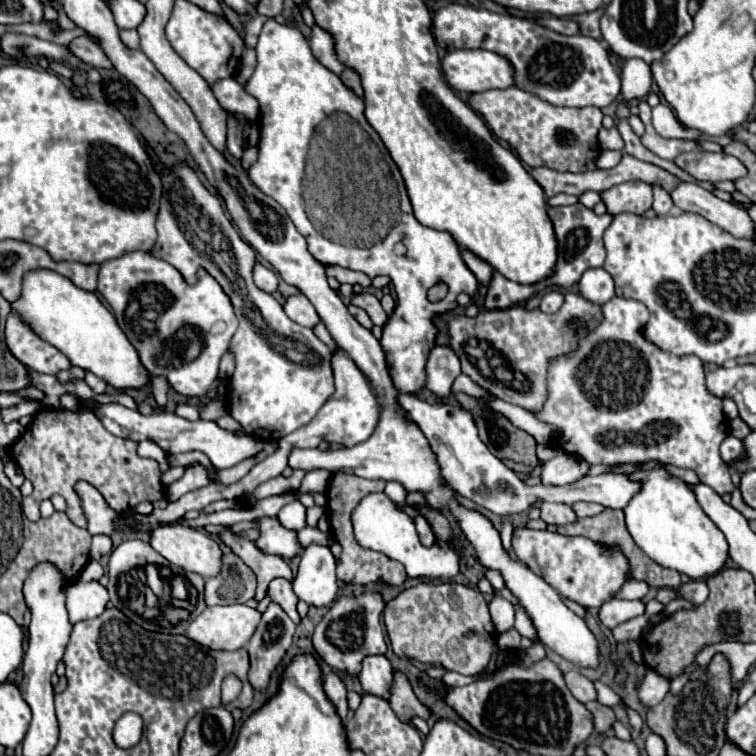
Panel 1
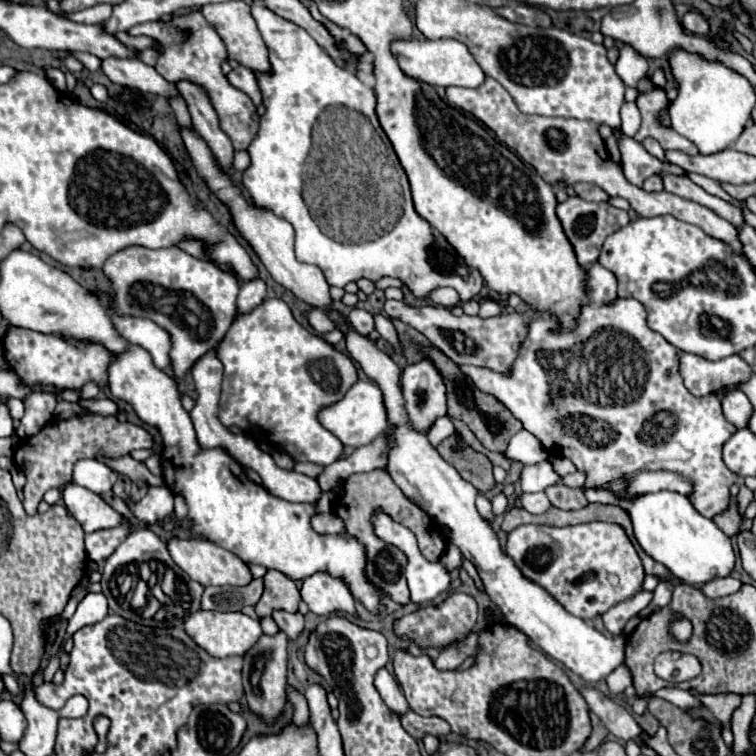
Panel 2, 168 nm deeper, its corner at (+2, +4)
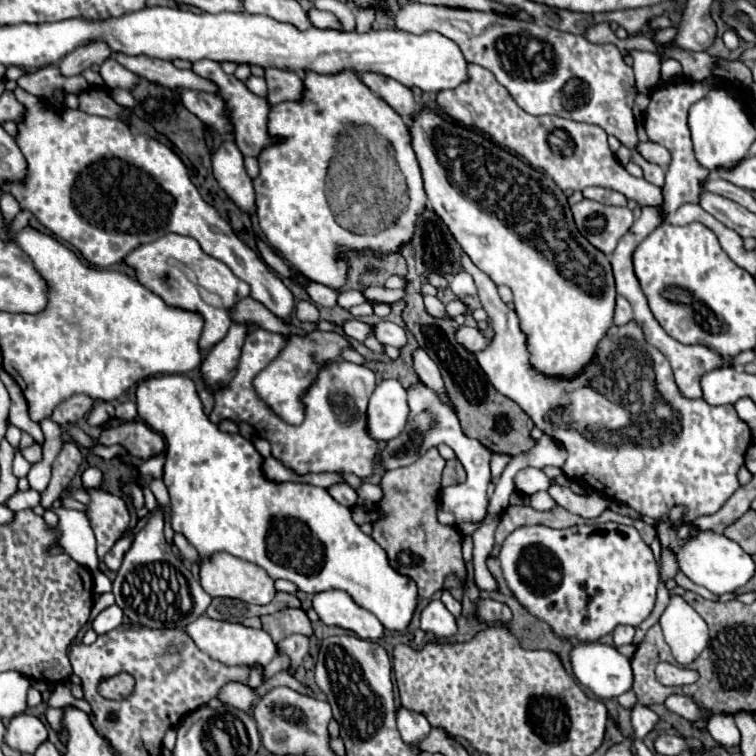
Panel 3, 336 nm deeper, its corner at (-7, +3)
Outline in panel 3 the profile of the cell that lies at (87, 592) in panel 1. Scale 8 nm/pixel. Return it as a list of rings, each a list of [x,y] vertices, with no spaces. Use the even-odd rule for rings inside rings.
[[[113,604],[113,606],[109,606],[109,608],[105,608],[103,612],[97,614],[97,618],[91,622],[91,628],[97,634],[105,634],[105,632],[117,628],[121,622],[123,622],[123,612],[121,612],[119,606]]]

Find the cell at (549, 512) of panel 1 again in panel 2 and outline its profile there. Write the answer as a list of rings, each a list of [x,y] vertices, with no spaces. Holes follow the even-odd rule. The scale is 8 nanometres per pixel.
[[[524,493],[522,507],[530,513],[544,513],[550,507],[550,501],[544,493]]]

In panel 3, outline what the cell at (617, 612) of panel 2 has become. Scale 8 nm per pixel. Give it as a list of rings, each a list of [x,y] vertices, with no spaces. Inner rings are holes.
[[[617,626],[613,630],[613,638],[615,638],[615,646],[623,646],[623,644],[631,644],[635,634],[633,626]]]

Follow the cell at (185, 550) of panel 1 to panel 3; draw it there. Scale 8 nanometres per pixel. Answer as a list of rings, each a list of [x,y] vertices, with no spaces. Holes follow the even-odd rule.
[[[217,552],[217,554],[211,554],[211,558],[201,560],[199,582],[201,582],[203,590],[211,596],[239,598],[243,602],[253,602],[253,604],[269,604],[275,594],[273,580],[267,576],[267,572],[263,568],[259,568],[251,562],[243,562],[241,558],[235,558],[227,552]]]

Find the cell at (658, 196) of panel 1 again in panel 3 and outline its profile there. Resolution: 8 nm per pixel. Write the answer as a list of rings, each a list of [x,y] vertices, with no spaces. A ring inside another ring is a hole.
[[[633,154],[631,160],[643,168],[643,178],[645,178],[647,182],[651,182],[651,184],[655,184],[655,186],[663,186],[663,174],[665,174],[665,170],[663,170],[661,166],[643,160],[639,154]]]

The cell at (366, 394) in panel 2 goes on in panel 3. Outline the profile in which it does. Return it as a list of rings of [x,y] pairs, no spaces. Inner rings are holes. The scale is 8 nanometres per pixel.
[[[397,380],[377,384],[367,406],[367,434],[377,442],[395,438],[407,422],[407,392]]]

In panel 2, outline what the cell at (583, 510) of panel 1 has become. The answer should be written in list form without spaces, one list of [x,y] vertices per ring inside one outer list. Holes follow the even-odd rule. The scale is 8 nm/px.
[[[554,483],[554,485],[546,487],[544,493],[550,499],[550,503],[558,509],[582,509],[588,505],[582,489],[570,489],[562,483]]]

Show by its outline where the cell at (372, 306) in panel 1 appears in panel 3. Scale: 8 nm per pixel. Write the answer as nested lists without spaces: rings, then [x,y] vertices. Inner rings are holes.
[[[415,348],[415,350],[411,352],[411,358],[413,358],[413,368],[415,368],[417,376],[421,378],[421,382],[425,382],[425,384],[431,386],[433,390],[437,390],[437,392],[443,396],[443,400],[445,400],[447,404],[451,404],[449,398],[447,398],[447,394],[445,394],[439,368],[437,368],[435,362],[429,358],[429,354],[427,354],[423,348]]]

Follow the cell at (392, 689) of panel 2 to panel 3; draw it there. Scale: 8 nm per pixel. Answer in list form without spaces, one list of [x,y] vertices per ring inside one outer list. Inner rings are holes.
[[[401,706],[397,708],[397,728],[401,732],[401,738],[413,744],[413,742],[421,742],[429,734],[431,724],[427,722],[427,718],[423,718],[423,714],[411,712]]]

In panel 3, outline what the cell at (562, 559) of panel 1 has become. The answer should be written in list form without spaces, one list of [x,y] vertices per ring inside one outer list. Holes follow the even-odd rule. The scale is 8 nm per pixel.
[[[605,522],[565,530],[523,526],[509,534],[499,552],[503,576],[517,600],[545,620],[561,638],[599,640],[619,624],[639,626],[653,610],[659,586],[651,548],[633,526]]]

